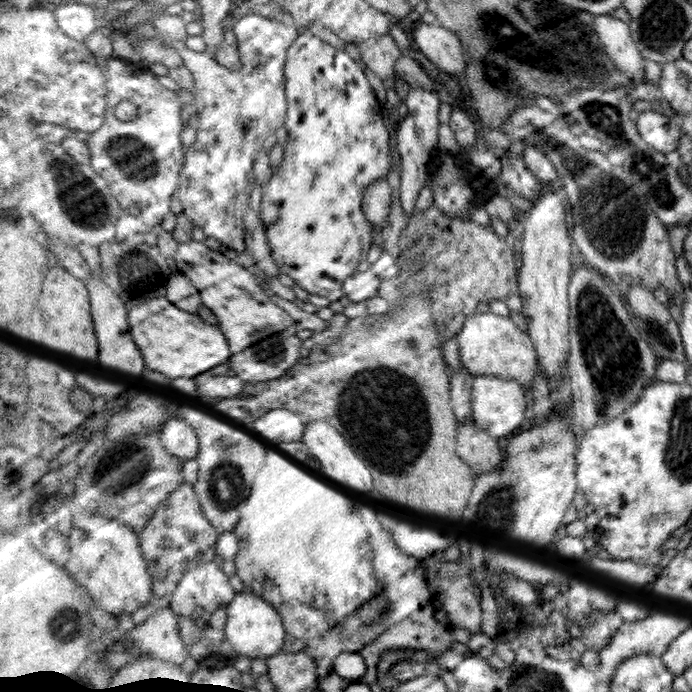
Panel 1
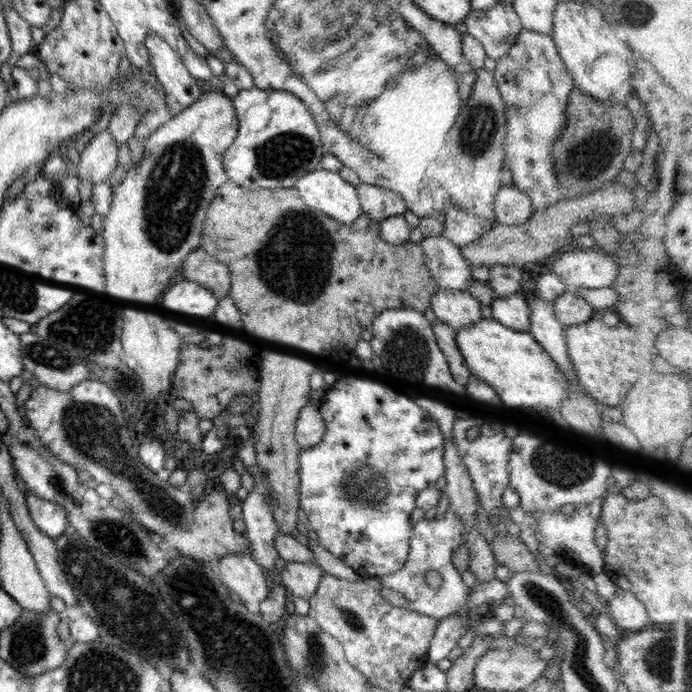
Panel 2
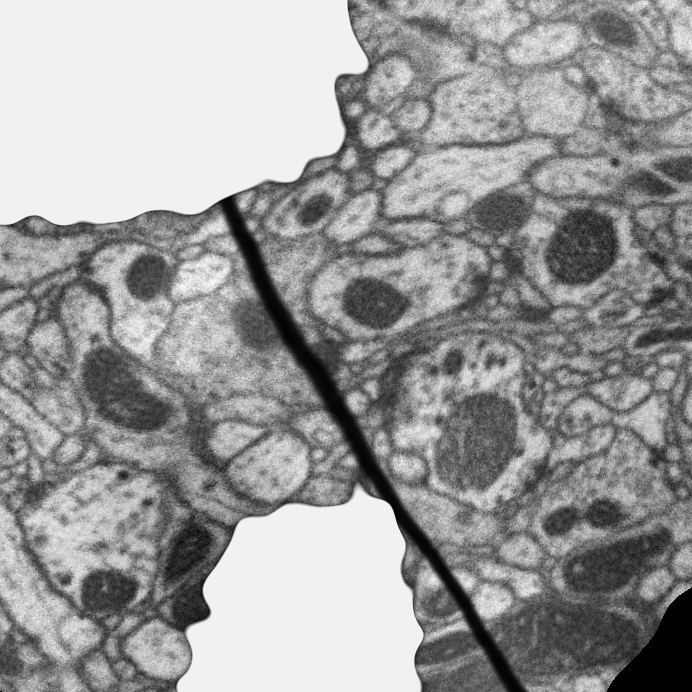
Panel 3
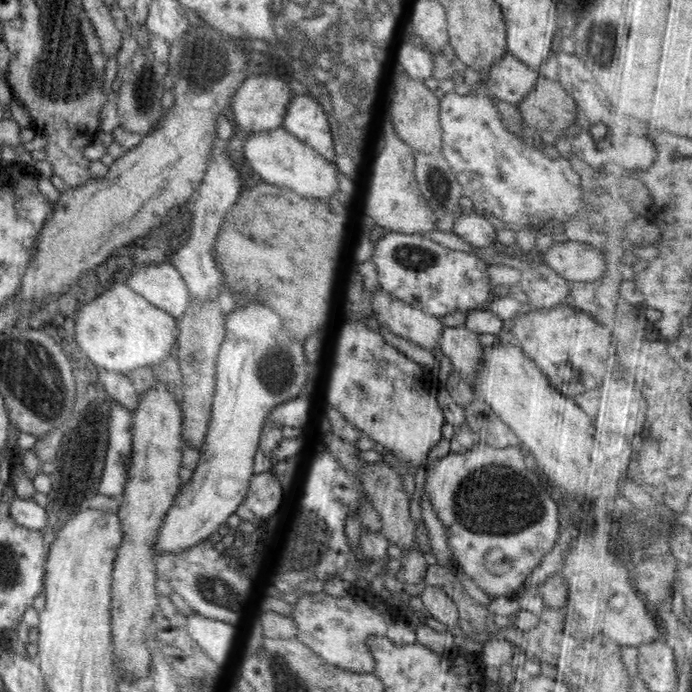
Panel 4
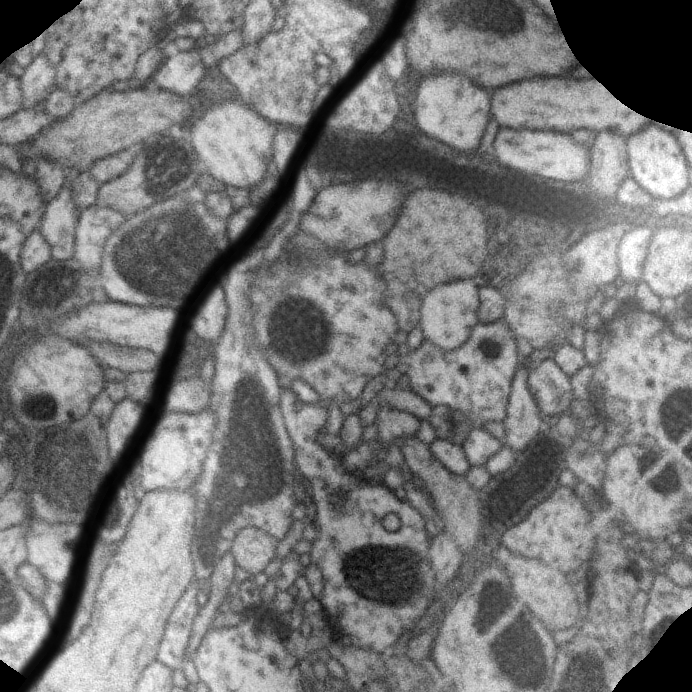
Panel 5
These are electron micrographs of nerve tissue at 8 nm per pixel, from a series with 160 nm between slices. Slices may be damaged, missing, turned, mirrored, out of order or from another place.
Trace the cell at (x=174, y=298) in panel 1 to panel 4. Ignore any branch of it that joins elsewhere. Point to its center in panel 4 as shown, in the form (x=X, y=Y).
(x=398, y=318)

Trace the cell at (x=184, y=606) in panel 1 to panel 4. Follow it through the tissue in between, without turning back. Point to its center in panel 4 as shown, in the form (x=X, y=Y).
(x=417, y=62)

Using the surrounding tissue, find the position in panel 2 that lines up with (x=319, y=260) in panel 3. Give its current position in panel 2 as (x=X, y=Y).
(x=416, y=312)

